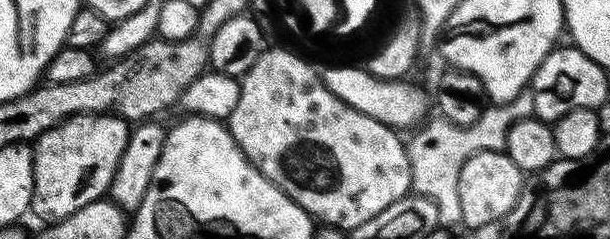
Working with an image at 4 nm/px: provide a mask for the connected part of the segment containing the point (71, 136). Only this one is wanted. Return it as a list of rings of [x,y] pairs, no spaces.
[[[102,112],[77,114],[45,131],[33,146],[35,187],[31,210],[51,218],[47,220],[65,220],[91,202],[100,201],[111,189],[128,135],[128,123],[122,117]]]

